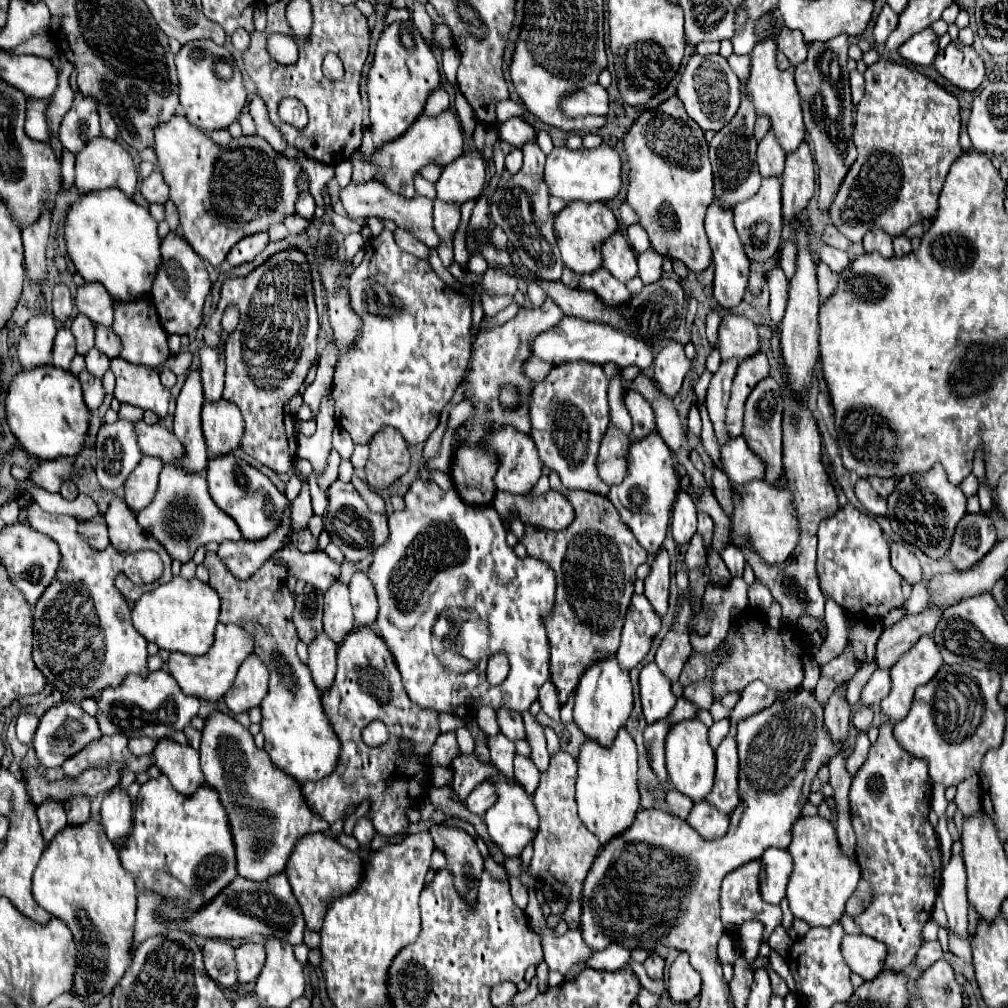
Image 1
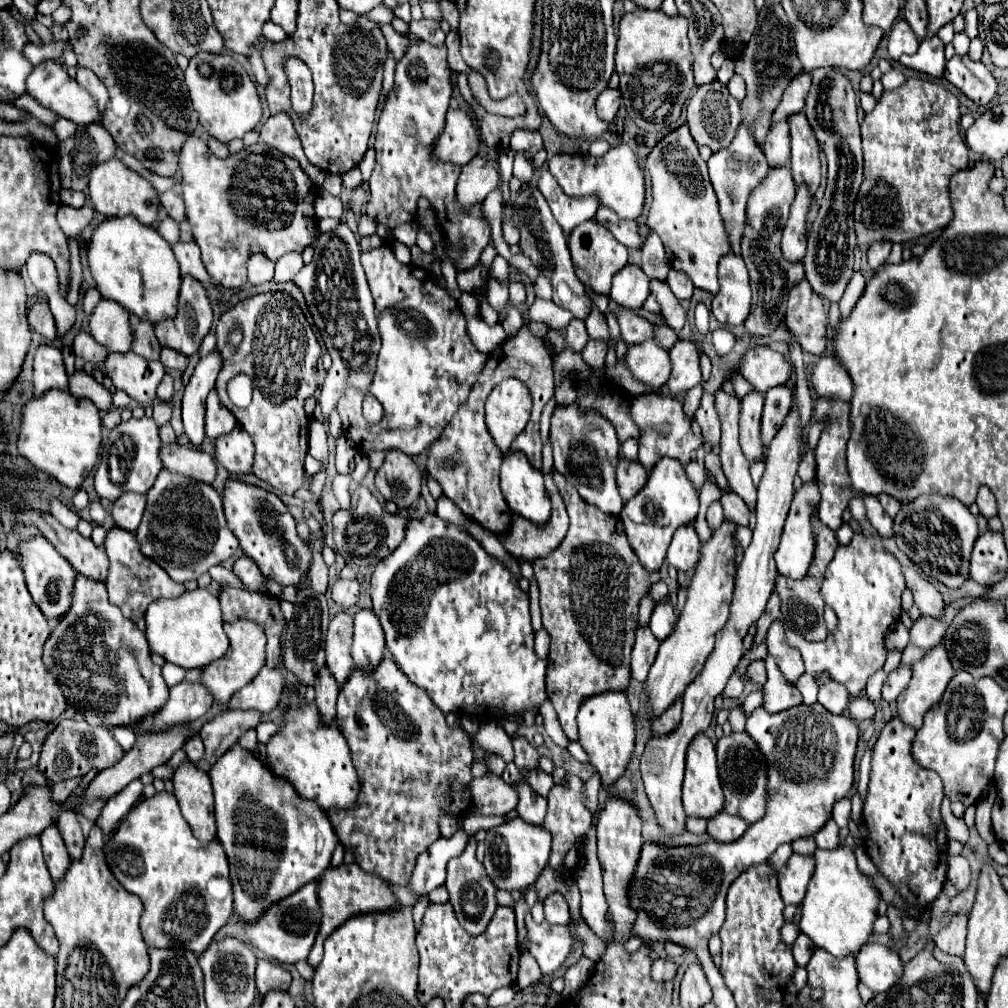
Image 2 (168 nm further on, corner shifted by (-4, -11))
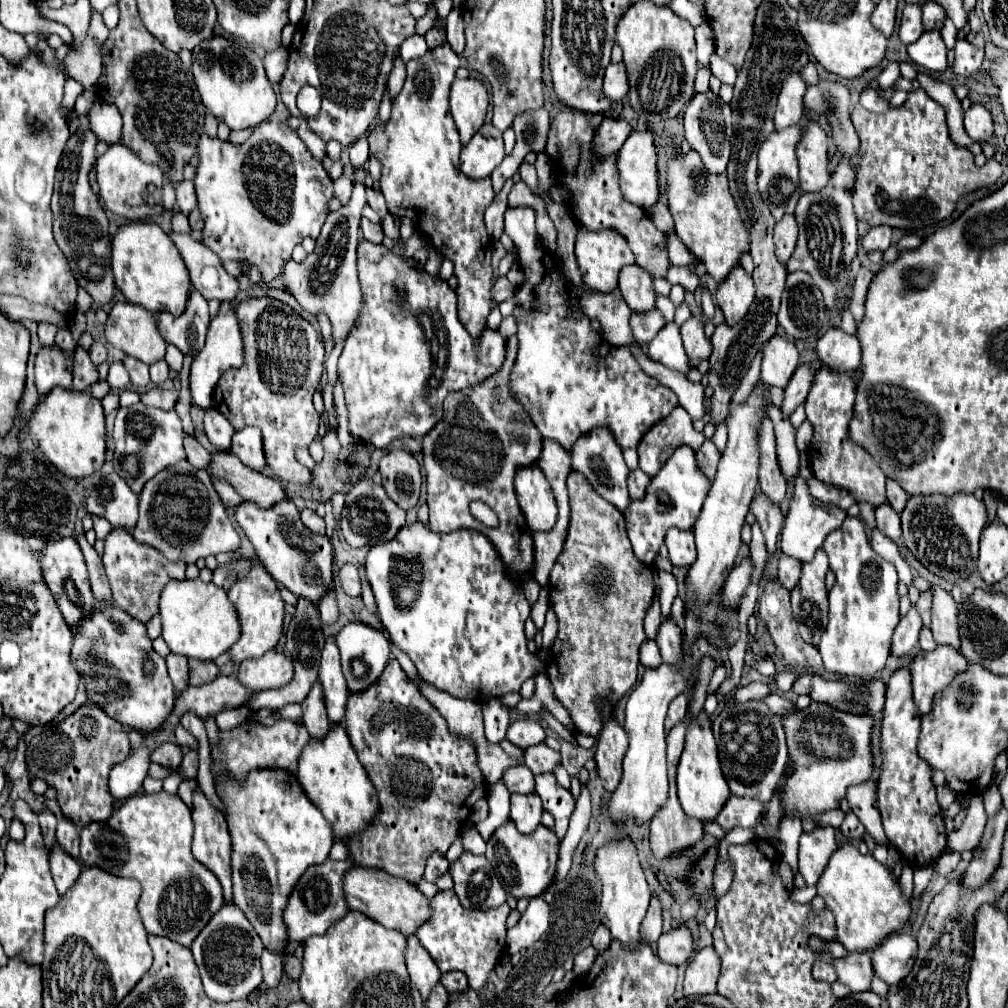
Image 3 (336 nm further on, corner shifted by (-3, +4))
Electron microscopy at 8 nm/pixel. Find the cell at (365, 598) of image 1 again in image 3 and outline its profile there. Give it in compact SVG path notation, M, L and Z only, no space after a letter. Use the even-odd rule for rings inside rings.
M349 622L337 634L337 644L341 652L343 674L347 678L347 688L351 692L359 692L373 684L379 674L383 672L389 656L391 656L391 642L387 640L385 632L373 628L365 622ZM361 660L367 670L361 678L357 678L351 670L351 662Z

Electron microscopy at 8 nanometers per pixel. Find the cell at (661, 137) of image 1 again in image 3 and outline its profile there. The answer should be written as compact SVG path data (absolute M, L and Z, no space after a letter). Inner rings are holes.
M665 146L667 152L667 182L665 196L669 202L669 212L675 222L675 234L687 246L687 250L705 264L707 274L717 282L723 282L727 274L739 264L741 252L749 250L749 236L743 228L739 210L729 192L727 178L721 174L711 174L701 164L697 152L681 154L671 146Z

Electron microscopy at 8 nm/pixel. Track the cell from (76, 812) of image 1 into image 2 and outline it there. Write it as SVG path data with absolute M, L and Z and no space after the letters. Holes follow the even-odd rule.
M64 811L60 813L60 819L58 819L58 831L66 843L66 849L68 849L68 855L72 861L80 859L82 855L82 849L84 849L84 835L82 835L82 829L80 829L80 823L76 821L76 813L74 811Z

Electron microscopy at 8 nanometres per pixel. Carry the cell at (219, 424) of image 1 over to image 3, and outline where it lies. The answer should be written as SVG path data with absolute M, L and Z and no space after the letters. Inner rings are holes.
M243 428L233 434L231 454L235 454L245 466L253 470L261 470L265 466L263 444L257 428Z

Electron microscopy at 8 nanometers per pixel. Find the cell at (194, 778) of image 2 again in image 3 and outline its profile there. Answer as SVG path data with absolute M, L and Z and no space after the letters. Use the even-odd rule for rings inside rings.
M197 786L193 790L193 856L205 864L211 872L215 872L215 876L219 878L219 882L223 884L223 894L227 904L231 902L231 838L229 838L229 830L227 830L227 822L225 816L221 814L221 810L217 810L213 806L213 802L203 794L203 790Z

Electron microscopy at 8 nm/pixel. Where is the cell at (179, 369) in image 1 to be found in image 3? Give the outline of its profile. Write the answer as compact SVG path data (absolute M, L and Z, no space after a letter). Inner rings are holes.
M125 356L123 360L123 366L127 368L129 376L131 376L131 382L135 386L147 386L151 380L149 380L149 366L143 364L141 360L135 360L131 356Z

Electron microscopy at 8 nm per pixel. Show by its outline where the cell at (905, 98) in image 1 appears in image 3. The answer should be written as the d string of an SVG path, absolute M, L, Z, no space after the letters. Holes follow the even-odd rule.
M925 88L909 90L907 100L901 106L889 106L889 110L881 114L873 114L869 110L851 110L851 120L861 140L853 206L857 218L869 226L887 224L891 228L923 228L941 222L955 210L961 194L977 190L979 186L995 184L1002 175L1001 164L994 158L987 159L983 167L977 168L973 154L951 140L945 110L925 92Z

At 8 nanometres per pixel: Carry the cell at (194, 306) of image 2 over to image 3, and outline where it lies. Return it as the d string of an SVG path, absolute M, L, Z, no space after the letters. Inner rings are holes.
M191 288L187 306L181 316L175 318L169 312L157 312L155 320L165 342L175 344L183 354L195 356L205 344L205 334L211 318L207 300L201 296L197 288Z

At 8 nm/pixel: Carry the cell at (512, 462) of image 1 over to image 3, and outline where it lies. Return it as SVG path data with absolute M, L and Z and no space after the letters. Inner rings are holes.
M519 466L515 474L515 494L531 530L547 532L555 524L557 506L547 478L539 466Z

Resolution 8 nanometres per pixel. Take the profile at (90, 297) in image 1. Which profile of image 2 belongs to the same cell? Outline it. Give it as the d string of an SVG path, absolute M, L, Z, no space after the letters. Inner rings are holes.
M102 299L90 315L90 333L108 353L128 353L132 345L130 313L116 301Z

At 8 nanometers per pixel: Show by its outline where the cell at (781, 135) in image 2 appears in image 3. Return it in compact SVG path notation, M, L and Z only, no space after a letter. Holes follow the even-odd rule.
M791 74L787 84L783 84L777 100L777 112L775 112L775 128L787 130L789 126L801 124L805 108L803 108L803 92L807 84L799 78L799 74Z

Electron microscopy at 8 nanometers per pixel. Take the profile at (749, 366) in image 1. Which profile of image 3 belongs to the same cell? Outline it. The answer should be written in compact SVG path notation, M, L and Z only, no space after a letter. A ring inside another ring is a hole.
M763 416L757 430L757 446L759 446L759 486L771 500L779 504L785 498L787 482L779 470L775 452L775 430L771 418L767 416Z

